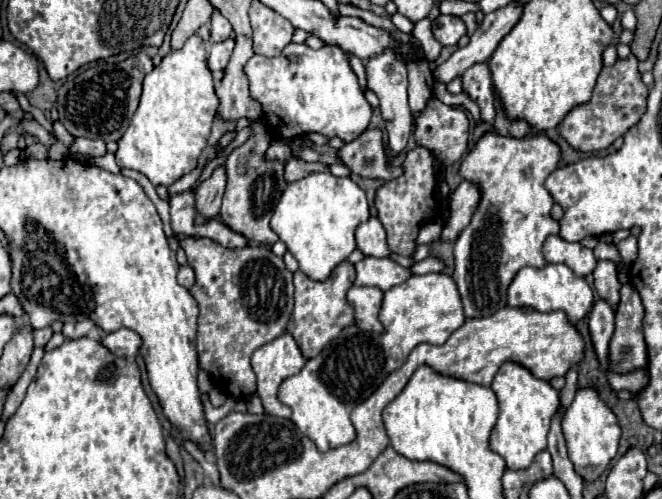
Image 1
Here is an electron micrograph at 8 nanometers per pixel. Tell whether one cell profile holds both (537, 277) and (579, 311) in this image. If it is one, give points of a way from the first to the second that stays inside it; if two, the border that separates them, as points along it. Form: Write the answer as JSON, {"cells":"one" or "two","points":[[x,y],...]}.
{"cells":"one","points":[[565,303]]}

